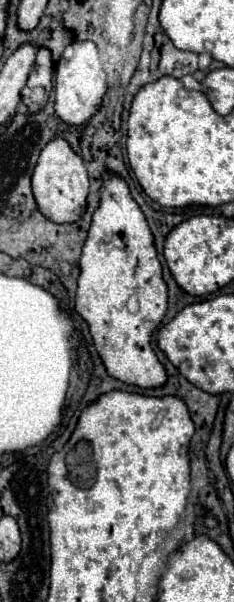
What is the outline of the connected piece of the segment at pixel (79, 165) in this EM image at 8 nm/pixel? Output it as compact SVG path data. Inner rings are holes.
M56 137L42 149L32 173L32 193L42 215L54 223L74 223L84 213L88 197L88 171L66 139Z

